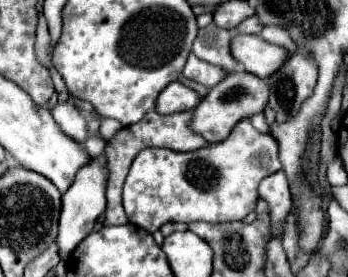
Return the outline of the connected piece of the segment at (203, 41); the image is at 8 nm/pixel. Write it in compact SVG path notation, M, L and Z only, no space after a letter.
M211 23L199 29L199 35L193 43L193 53L203 61L221 67L225 73L241 71L241 65L229 53L229 41L231 41L231 31L215 27Z

